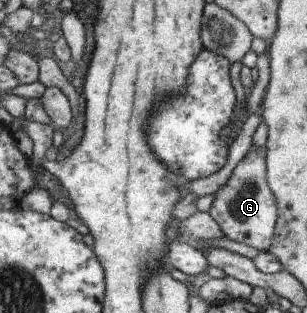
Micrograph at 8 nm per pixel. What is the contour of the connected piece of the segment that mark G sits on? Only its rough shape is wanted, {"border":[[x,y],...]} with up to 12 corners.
{"border":[[250,146],[208,213],[225,238],[267,251],[278,216],[265,148]]}

